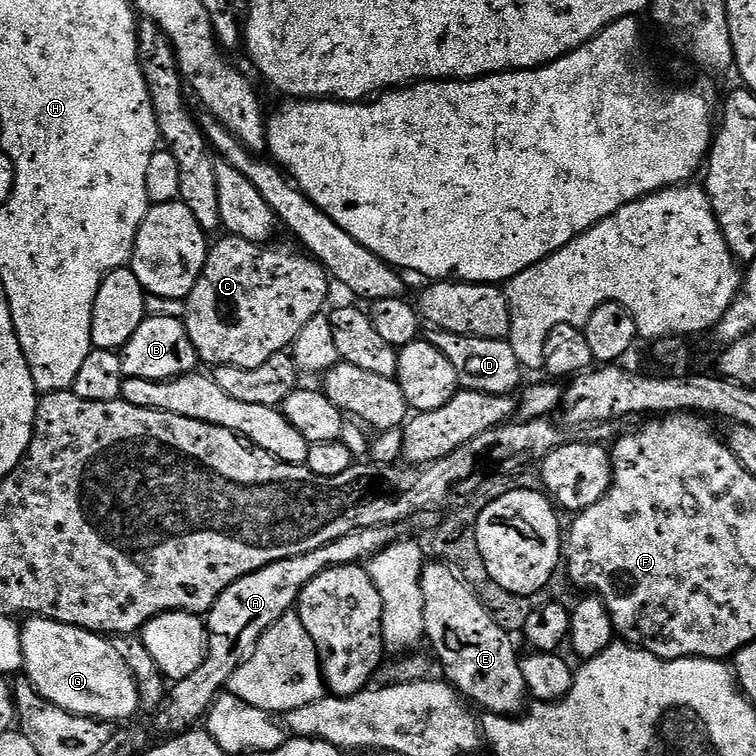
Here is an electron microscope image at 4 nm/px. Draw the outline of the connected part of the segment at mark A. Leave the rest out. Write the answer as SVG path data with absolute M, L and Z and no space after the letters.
M395 524L359 528L318 550L262 566L262 570L254 570L254 574L246 574L238 578L238 582L226 586L226 590L218 594L214 606L206 614L208 650L204 653L204 664L198 666L190 678L175 681L171 685L164 703L155 713L164 734L189 731L207 717L217 696L229 687L234 670L238 670L240 663L248 659L266 630L270 630L278 618L297 607L302 590L315 576L331 568L371 560L381 550L396 543L396 531L398 528Z

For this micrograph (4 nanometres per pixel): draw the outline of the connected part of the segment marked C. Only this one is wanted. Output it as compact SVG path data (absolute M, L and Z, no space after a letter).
M231 234L225 237L209 247L204 269L198 282L194 282L194 290L190 290L182 319L197 357L203 363L205 360L211 366L233 364L254 370L254 366L270 362L274 354L291 349L302 328L325 311L330 277L317 260L295 247L272 248Z

